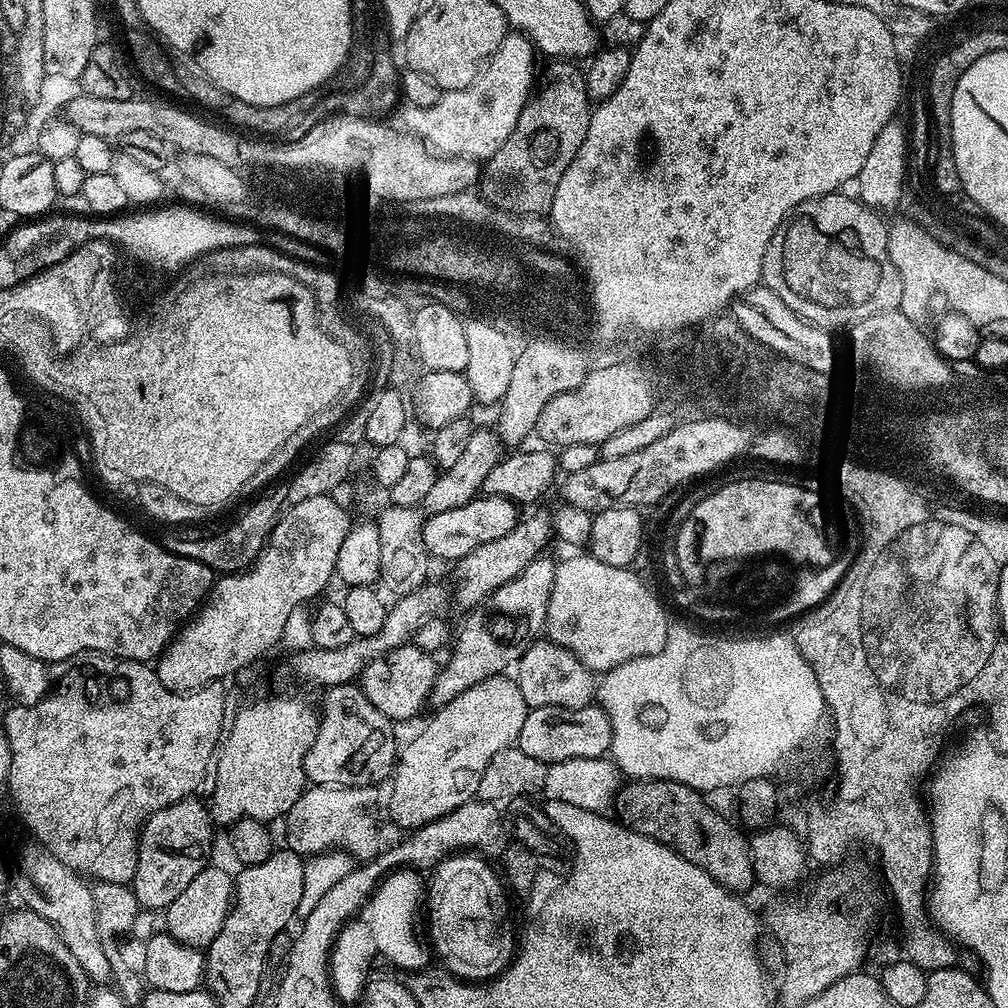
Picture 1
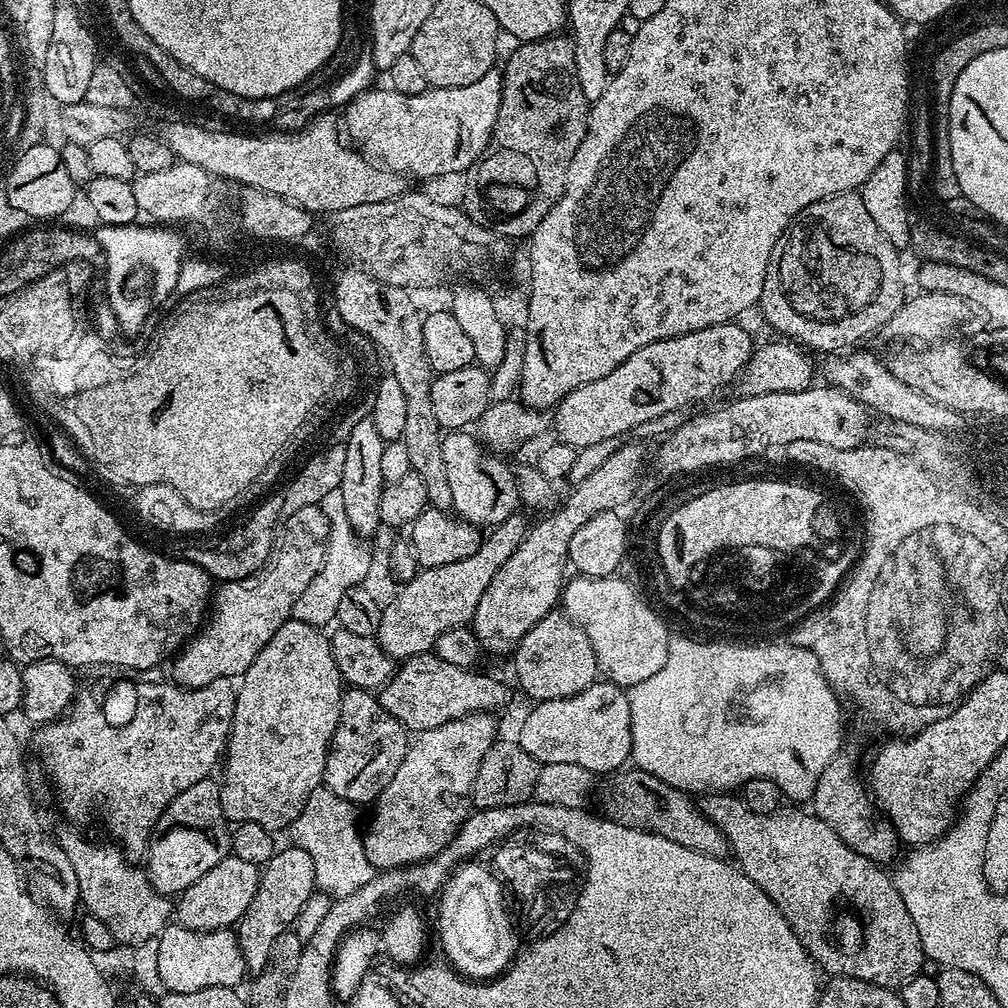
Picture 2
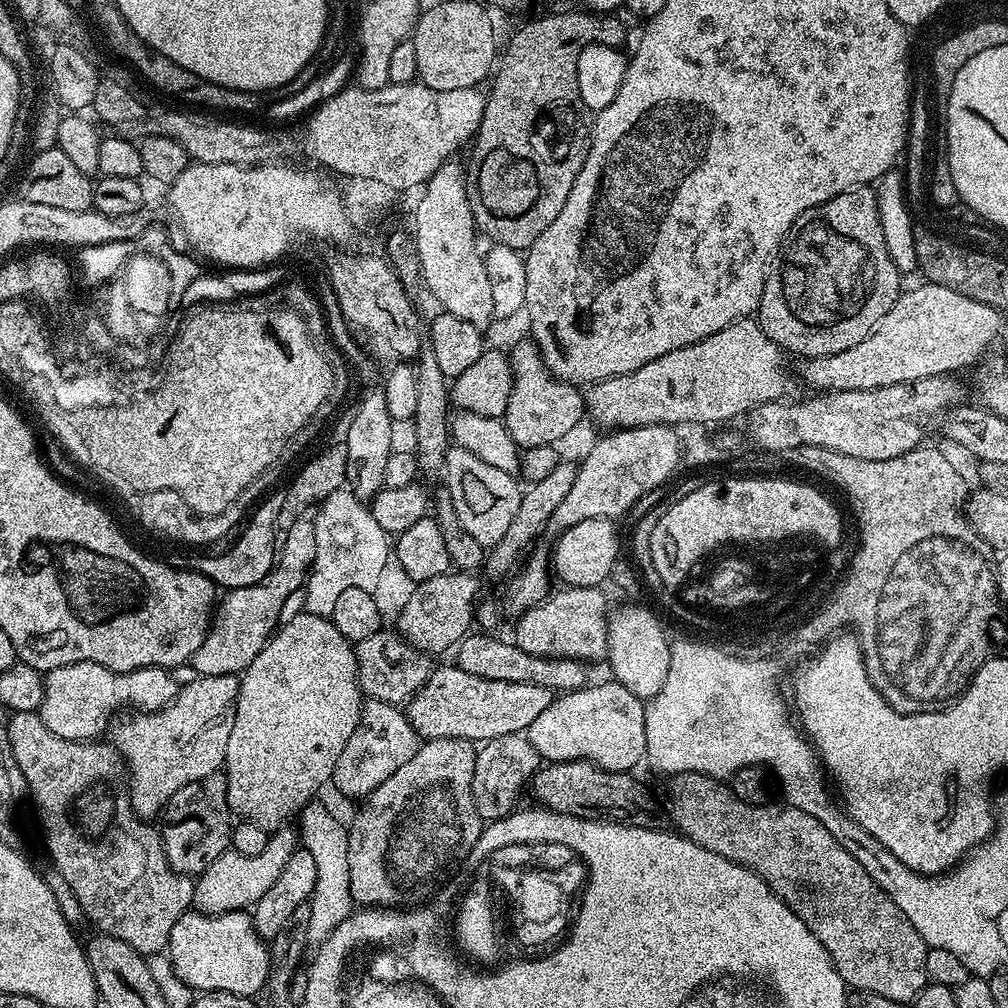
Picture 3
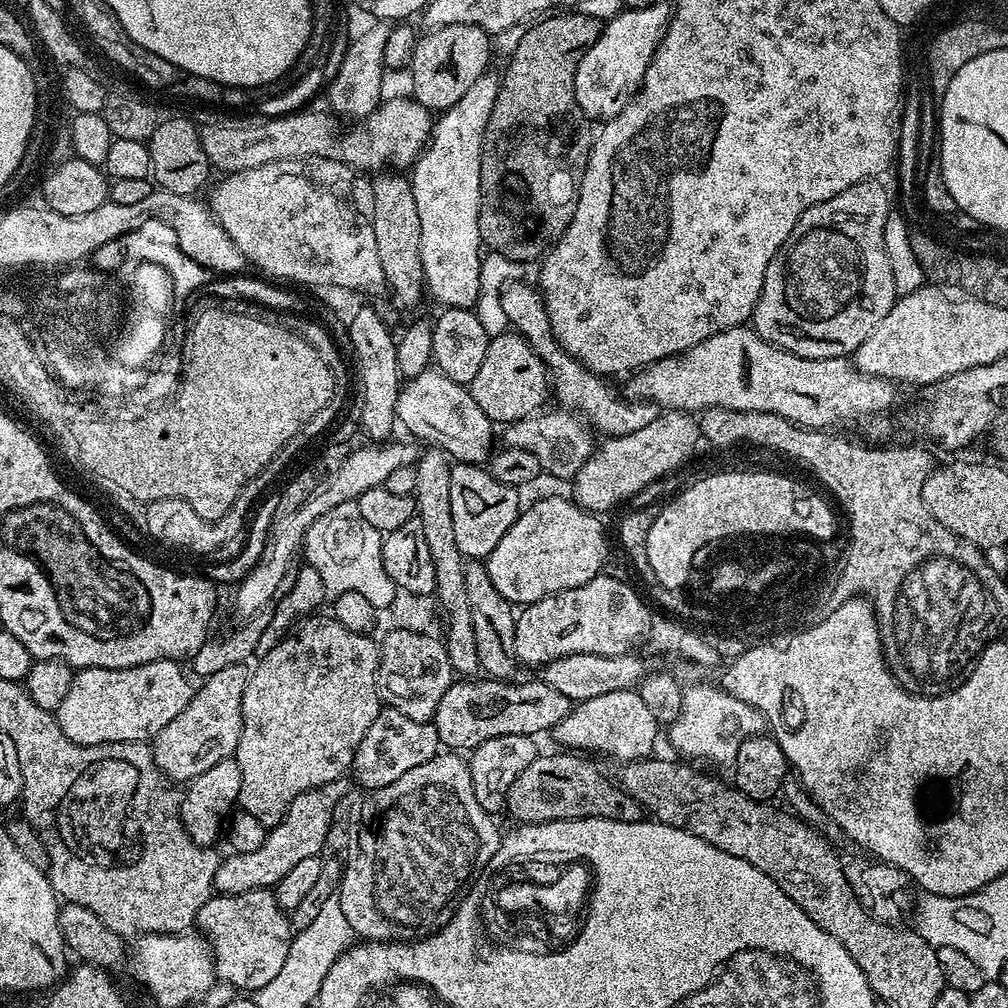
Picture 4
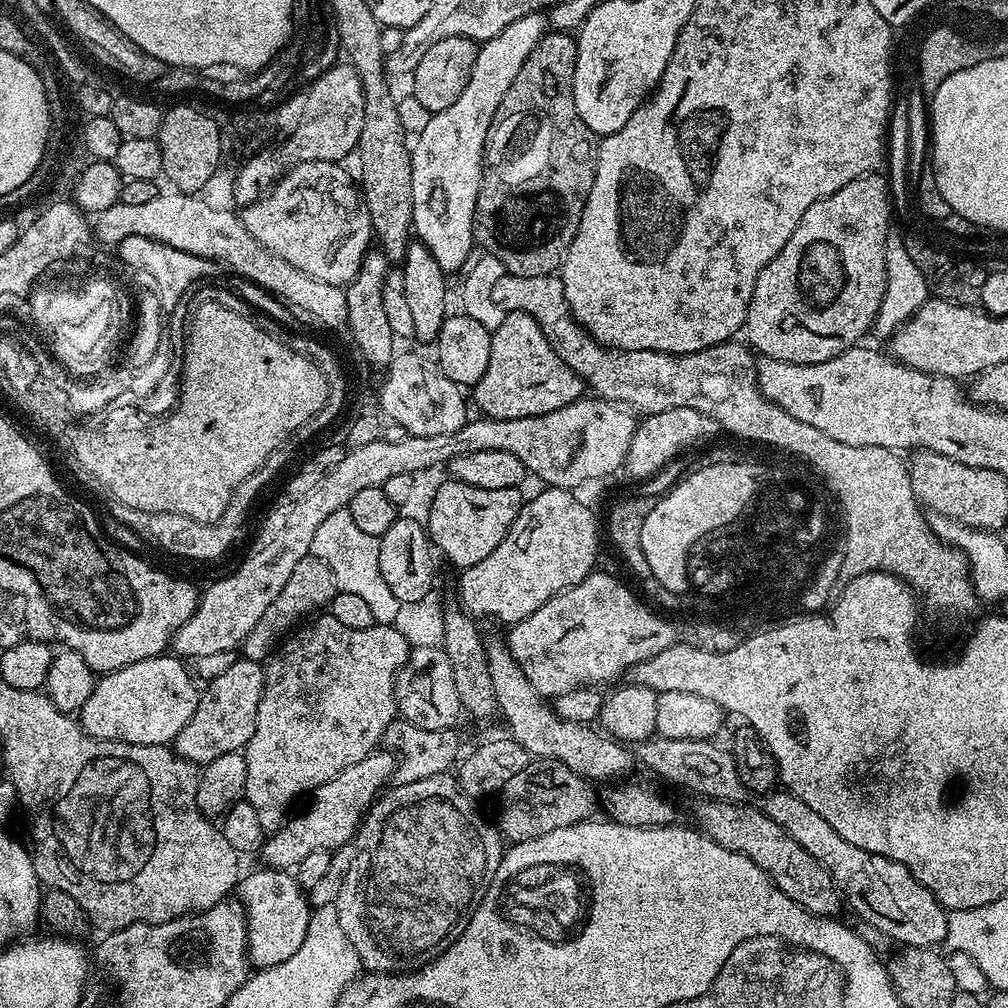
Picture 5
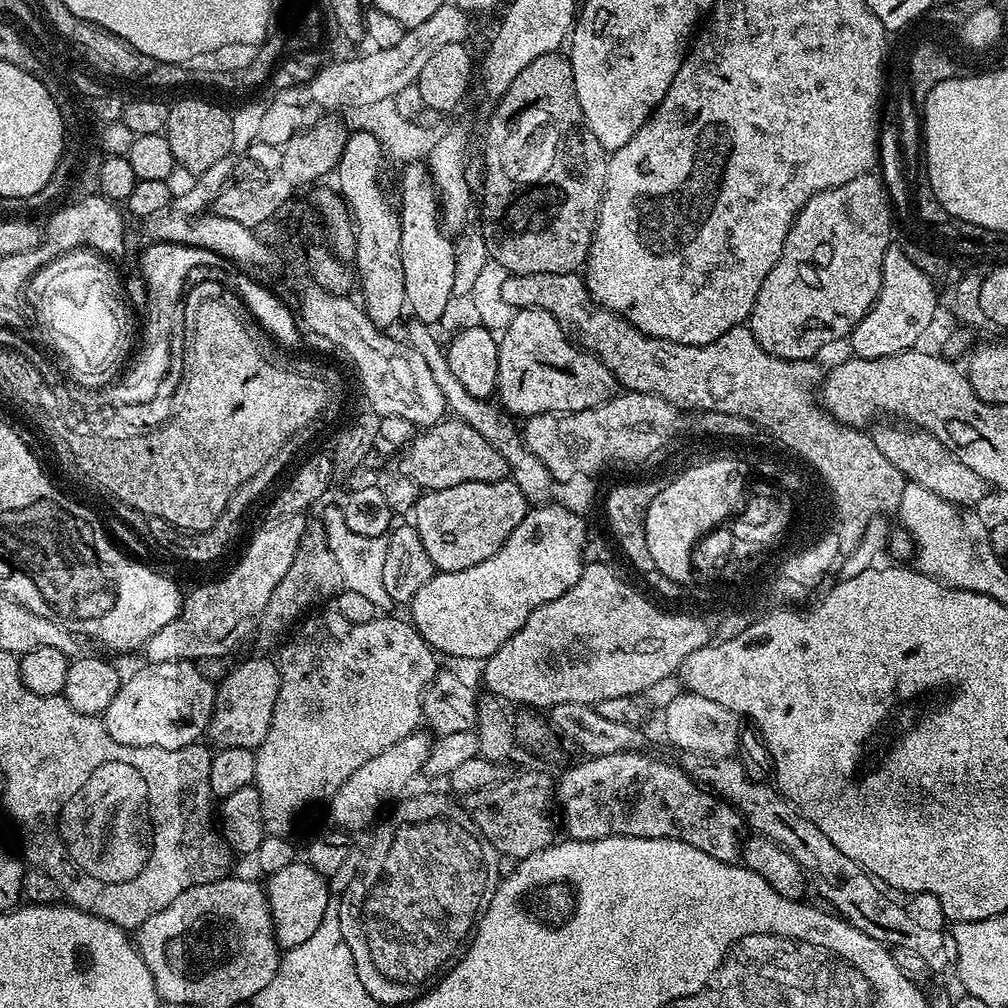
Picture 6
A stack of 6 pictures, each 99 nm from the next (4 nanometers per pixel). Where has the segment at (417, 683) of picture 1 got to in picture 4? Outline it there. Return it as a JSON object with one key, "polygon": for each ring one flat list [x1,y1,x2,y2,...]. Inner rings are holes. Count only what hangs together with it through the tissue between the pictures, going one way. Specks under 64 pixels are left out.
{"polygon":[[460,678,452,683,446,694,442,694,442,702,438,702,438,710,434,717,441,745,448,750,471,750,490,738,502,738,502,734,522,734,536,738,539,737,539,732,551,733,556,724,566,718,566,714,570,714,574,707,574,701,566,698,566,694,546,686,543,678,516,683,491,678]]}

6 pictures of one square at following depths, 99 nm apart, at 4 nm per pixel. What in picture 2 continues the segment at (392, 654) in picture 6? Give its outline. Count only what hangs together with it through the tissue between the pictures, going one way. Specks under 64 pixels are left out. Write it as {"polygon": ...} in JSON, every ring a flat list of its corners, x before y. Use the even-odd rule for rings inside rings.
{"polygon":[[290,619,278,626,278,634,262,646,258,658,244,672,236,689,232,729,222,760,224,777,219,777,220,805,229,822,258,822,273,830,287,829,298,818,306,798,321,787,328,749,340,717,340,703,346,691,342,673,334,662,332,642,323,631,306,622]]}

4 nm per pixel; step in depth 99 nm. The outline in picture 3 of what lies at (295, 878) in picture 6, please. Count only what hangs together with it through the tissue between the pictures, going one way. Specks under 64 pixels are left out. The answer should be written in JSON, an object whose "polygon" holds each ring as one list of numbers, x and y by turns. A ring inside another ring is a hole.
{"polygon":[[189,910,182,914,182,918,178,918,178,922,174,922,174,930,170,930,170,938,168,939,168,947,166,949,166,957,172,963,172,972,184,984,189,984,192,988,197,988,197,993,206,992,229,992,230,994,238,994,239,996,255,997,257,994,263,993,264,984,268,981,268,971,272,969,272,958,270,955,269,945,263,936,258,934,258,930,254,926,251,915,247,911,227,912,226,914,218,914,217,916,207,916,204,912]]}

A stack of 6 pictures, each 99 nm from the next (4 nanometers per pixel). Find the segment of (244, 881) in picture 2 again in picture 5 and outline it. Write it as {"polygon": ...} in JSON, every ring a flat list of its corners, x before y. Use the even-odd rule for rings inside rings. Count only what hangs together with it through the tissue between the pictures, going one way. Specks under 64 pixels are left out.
{"polygon":[[377,750,371,752,362,762,354,762,354,766,346,766,342,774,334,774,330,782,318,786,307,797,305,806,301,812,293,811,285,819,284,823,265,839,259,853,259,859,269,868,281,870,295,870,302,862,302,858,307,858,309,854,314,854,314,850,326,848,335,850,344,844,352,844,357,832,360,831,360,821,372,807,372,803,389,787,392,775,396,769,397,757,388,750]]}

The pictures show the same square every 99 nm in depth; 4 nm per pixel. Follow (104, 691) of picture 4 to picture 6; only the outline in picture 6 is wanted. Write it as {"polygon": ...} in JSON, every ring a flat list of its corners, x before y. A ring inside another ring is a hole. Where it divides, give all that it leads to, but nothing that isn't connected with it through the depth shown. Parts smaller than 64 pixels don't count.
{"polygon":[[190,660,145,665,121,683,118,694,102,713,110,738,122,746,154,746,162,750,178,750,197,743,212,717,216,684,208,681]]}

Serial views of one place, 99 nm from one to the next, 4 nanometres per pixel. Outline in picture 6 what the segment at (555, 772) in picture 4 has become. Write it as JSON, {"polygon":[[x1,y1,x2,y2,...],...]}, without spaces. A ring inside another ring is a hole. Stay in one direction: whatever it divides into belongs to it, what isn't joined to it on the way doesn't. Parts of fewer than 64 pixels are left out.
{"polygon":[[524,770,524,773,522,773,521,776,512,776,509,778,509,780,507,780,507,778,501,778,497,780,496,783,486,786,482,790,474,790,470,794,466,794,462,797,464,814,472,819,472,827,476,829,477,833,479,833,483,839,487,840,490,847,492,847,496,853,498,853,501,857,509,856,509,858,512,859,512,862,525,860,530,854,534,854,543,848,549,848,549,846,551,846,551,844,557,839,556,828,558,832,558,824,557,821,556,824,554,821,552,821,552,808,554,812,554,780,553,777,551,780,551,778,542,771,543,770]]}

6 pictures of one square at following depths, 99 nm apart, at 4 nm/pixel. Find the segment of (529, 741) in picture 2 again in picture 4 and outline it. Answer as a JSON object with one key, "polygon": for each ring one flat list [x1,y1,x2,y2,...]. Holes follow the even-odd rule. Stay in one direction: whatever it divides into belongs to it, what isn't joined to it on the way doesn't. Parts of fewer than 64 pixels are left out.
{"polygon":[[627,688,614,690,614,694,602,694,598,698,581,700,562,718,554,729,554,737,564,750,583,750,585,753,601,752,613,756,619,762,643,760,653,755,658,721,642,702,639,691],[585,748,585,749,584,749]]}

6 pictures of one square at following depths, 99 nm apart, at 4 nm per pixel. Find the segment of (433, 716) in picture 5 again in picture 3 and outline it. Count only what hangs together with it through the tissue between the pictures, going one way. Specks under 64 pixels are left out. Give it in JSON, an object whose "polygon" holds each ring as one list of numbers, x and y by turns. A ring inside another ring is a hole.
{"polygon":[[381,630,370,634,370,638,355,641,356,669,360,691,369,699,384,701,387,704,399,705,412,699,434,667,429,653,420,652,410,642,406,642,399,631]]}

